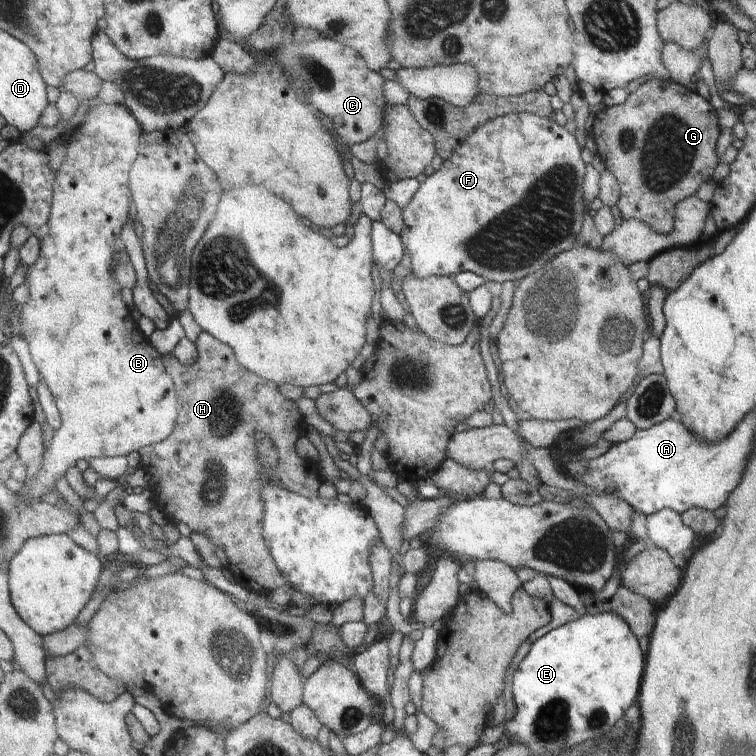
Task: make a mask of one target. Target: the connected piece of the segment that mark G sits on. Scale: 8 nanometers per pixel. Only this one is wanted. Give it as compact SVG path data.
M652 79L639 85L639 87L631 93L628 93L624 102L610 107L606 106L604 109L593 114L591 118L592 127L590 128L589 138L595 143L596 154L599 156L603 166L607 169L617 181L618 199L616 202L617 210L620 216L627 219L637 219L644 222L648 227L651 227L653 232L659 234L667 234L672 230L674 219L674 206L684 198L695 195L697 187L702 182L711 179L711 172L717 163L717 156L715 152L715 145L718 136L720 135L720 128L718 125L718 116L716 115L716 106L712 102L707 102L705 99L697 95L687 87L674 83L669 79Z

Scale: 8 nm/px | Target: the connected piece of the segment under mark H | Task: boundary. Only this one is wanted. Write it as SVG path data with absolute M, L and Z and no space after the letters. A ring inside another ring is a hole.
M202 331L197 340L198 359L194 365L184 365L175 355L163 356L167 372L174 377L180 402L178 423L174 433L161 442L142 448L140 469L145 471L149 479L151 490L155 496L155 507L164 512L172 522L183 522L191 531L205 533L227 556L231 574L241 586L259 595L268 595L285 584L289 584L287 577L281 572L274 556L271 554L264 537L264 502L258 490L262 482L262 467L258 459L255 434L267 433L278 448L280 461L274 469L278 481L283 488L293 493L311 497L319 497L319 484L323 476L320 465L311 459L304 459L297 454L295 444L305 431L310 429L304 416L294 401L285 398L277 383L260 377L239 364L234 348L223 341L217 340L210 332ZM255 392L263 392L267 400L271 400L271 408L267 416L253 416L249 398Z

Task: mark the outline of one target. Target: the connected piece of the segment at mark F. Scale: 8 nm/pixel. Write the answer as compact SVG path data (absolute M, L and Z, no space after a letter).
M509 113L500 117L492 118L483 126L477 127L460 144L454 155L443 162L443 166L438 171L429 171L427 178L420 184L420 189L413 197L406 209L404 209L405 224L401 231L403 244L406 245L406 252L412 258L412 270L418 277L450 276L471 271L481 275L487 282L511 282L522 279L535 271L538 271L553 257L562 252L568 251L575 246L579 240L579 231L583 213L587 210L586 203L582 199L582 178L585 164L581 161L579 153L582 148L578 147L573 135L567 130L555 124L552 119L526 113Z

